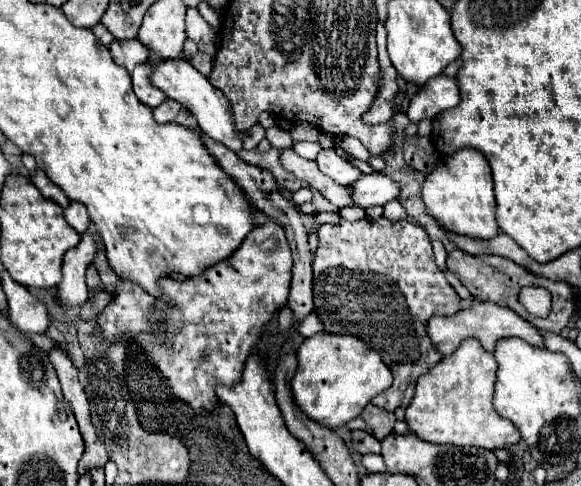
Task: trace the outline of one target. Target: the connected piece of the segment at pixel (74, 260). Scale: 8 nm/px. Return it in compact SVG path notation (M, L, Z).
M84 232L82 240L76 248L68 250L62 264L64 280L60 282L58 298L60 306L80 306L88 300L88 286L86 286L86 268L92 264L96 256L96 242L92 232Z

